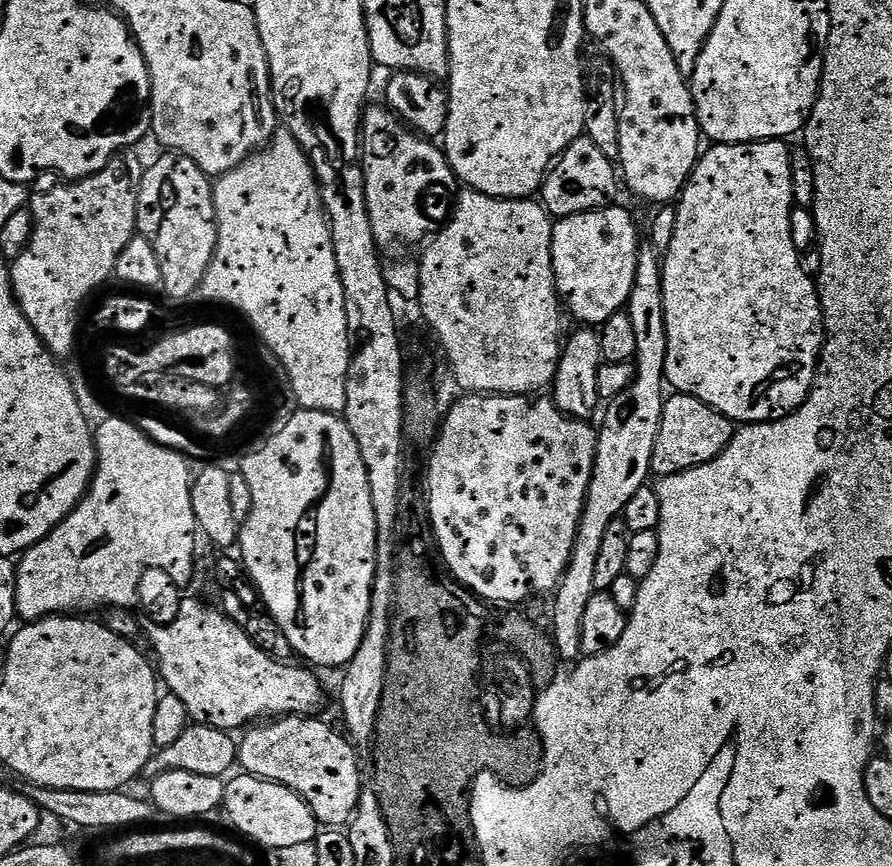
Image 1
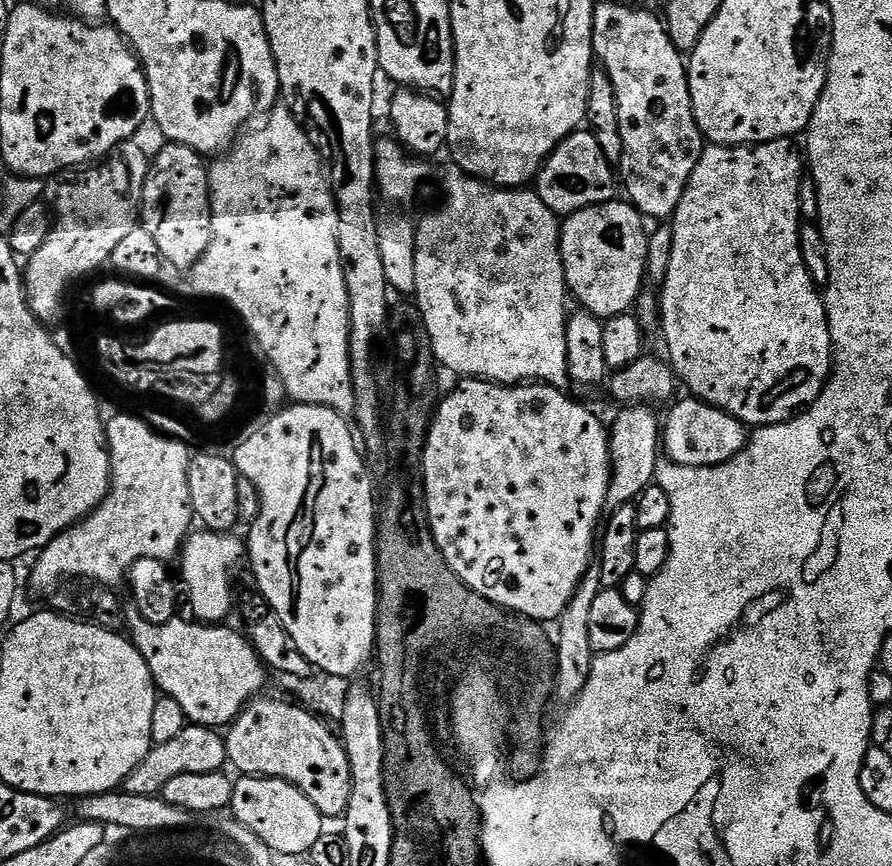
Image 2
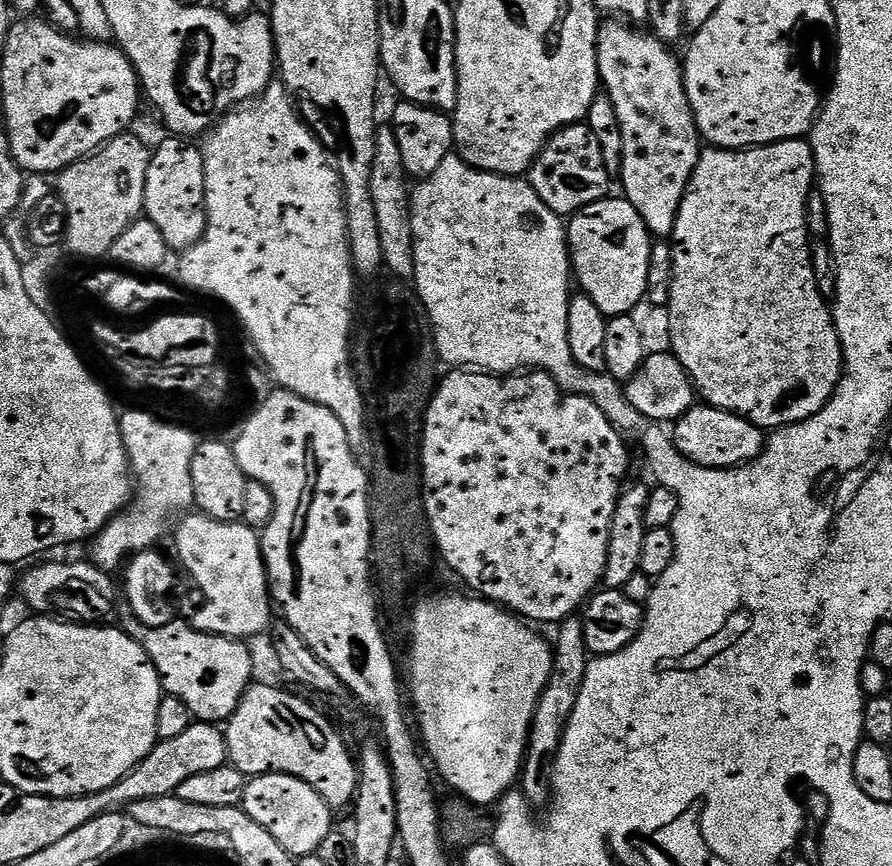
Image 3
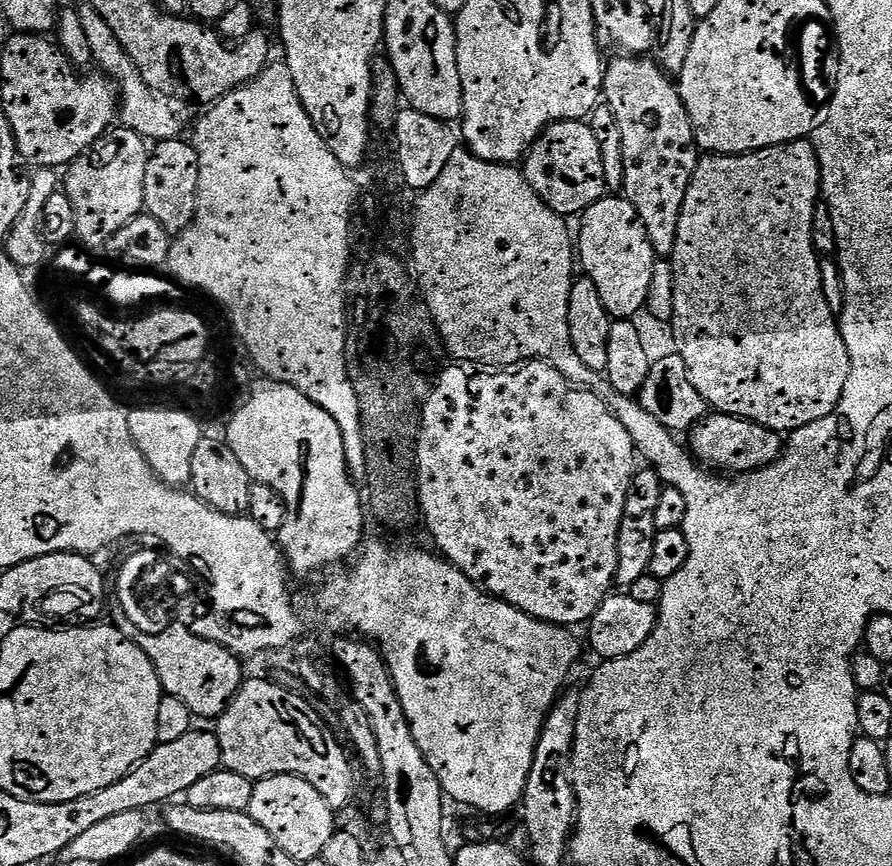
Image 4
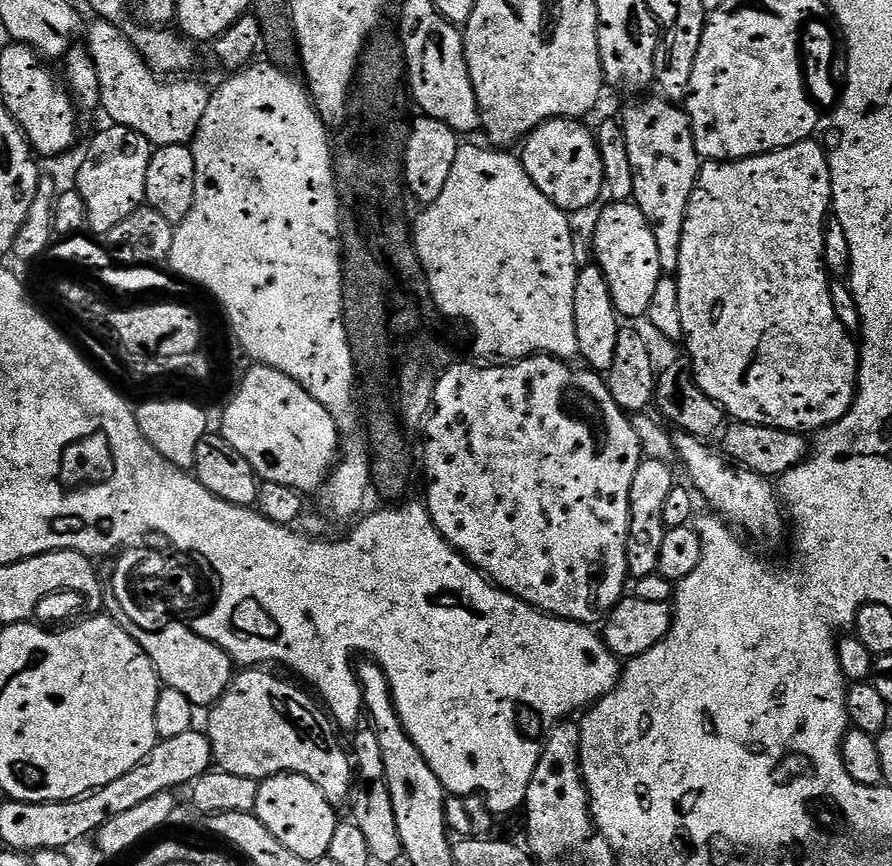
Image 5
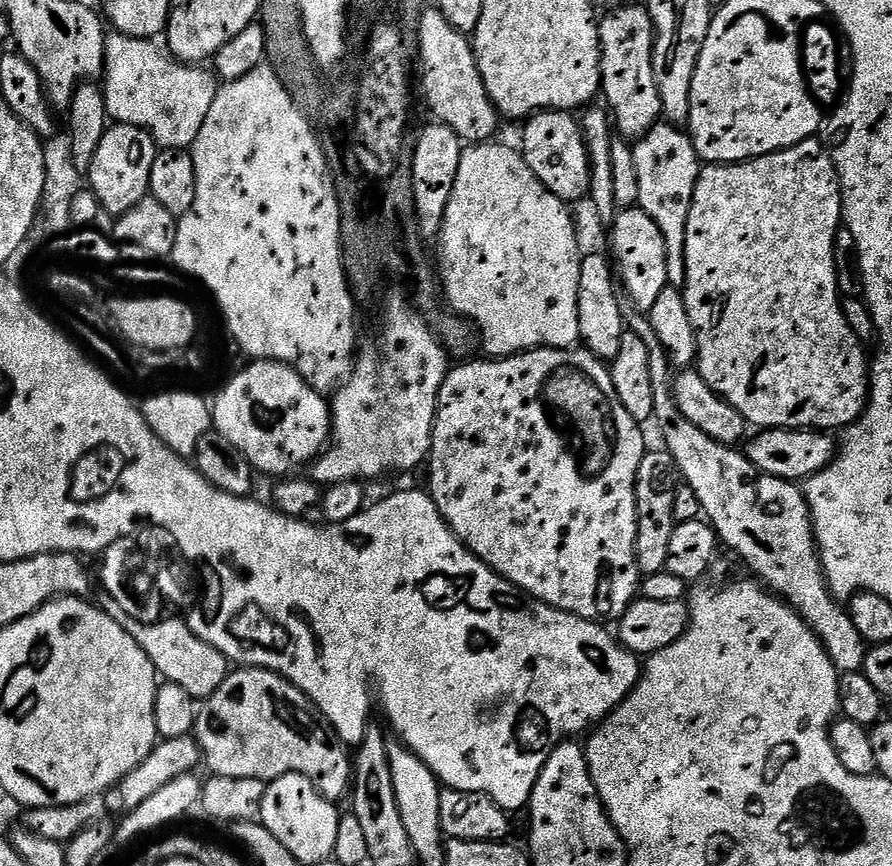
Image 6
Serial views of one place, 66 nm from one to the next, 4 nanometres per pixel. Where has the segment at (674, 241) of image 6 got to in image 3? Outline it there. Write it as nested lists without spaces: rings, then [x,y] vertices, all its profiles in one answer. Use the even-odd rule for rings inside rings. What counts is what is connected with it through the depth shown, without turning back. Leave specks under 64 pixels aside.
[[[608,18],[608,20],[599,25],[596,34],[596,57],[598,58],[598,70],[600,71],[600,82],[603,91],[613,100],[614,108],[618,114],[618,124],[621,126],[622,146],[624,147],[624,165],[622,173],[622,181],[624,180],[623,195],[634,206],[634,210],[638,210],[638,214],[642,218],[642,222],[646,222],[648,231],[656,238],[671,237],[674,226],[676,225],[676,215],[682,206],[682,198],[688,189],[688,183],[692,181],[694,170],[700,161],[702,151],[702,137],[700,131],[696,128],[696,119],[692,113],[692,107],[688,101],[688,95],[684,89],[684,69],[681,61],[676,60],[676,56],[672,52],[668,52],[669,45],[661,40],[659,36],[651,31],[643,32],[643,27],[637,26],[635,23],[629,22],[623,18]]]

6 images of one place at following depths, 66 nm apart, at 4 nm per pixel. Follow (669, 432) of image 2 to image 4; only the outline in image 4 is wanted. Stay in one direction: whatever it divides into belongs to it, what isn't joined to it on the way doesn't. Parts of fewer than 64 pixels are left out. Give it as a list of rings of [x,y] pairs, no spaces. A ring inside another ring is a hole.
[[[716,412],[699,420],[690,433],[690,451],[701,465],[713,464],[713,469],[727,470],[732,474],[757,472],[770,466],[780,457],[786,447],[786,440],[781,433],[770,430],[753,420],[743,420],[740,416],[727,416]],[[724,468],[729,468],[724,469]]]

